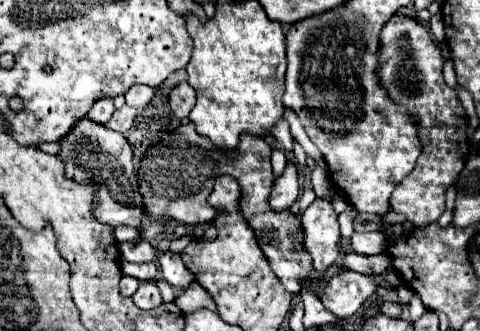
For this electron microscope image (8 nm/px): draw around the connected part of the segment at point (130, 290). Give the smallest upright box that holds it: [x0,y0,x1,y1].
[120,276,140,296]

